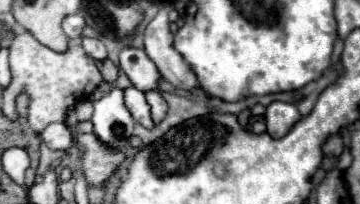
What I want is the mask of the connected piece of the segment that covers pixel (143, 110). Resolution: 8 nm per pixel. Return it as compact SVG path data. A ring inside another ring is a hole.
M128 87L128 89L126 89L126 107L130 109L132 117L134 117L140 125L144 125L144 127L148 127L148 129L154 127L152 117L150 117L150 105L148 105L144 93L138 91L136 87Z

